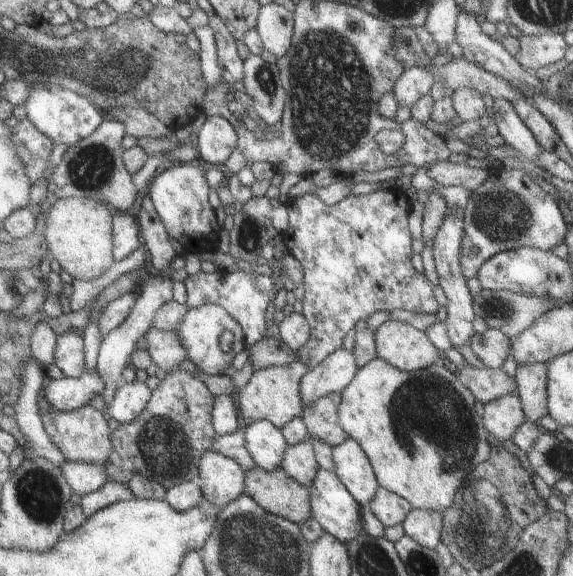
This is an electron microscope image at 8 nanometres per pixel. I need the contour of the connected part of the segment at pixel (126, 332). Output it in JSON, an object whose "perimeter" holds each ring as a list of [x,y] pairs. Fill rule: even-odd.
{"perimeter":[[[164,273],[152,277],[149,276],[143,286],[141,286],[134,305],[130,308],[129,314],[125,317],[125,320],[112,331],[109,331],[102,336],[96,358],[96,371],[99,378],[103,381],[103,388],[101,389],[100,395],[104,406],[102,415],[105,419],[109,418],[109,403],[111,402],[115,391],[122,383],[120,374],[129,364],[128,360],[130,354],[136,348],[135,343],[144,335],[144,332],[151,327],[150,322],[155,311],[162,304],[172,300],[172,284],[173,278],[170,277],[170,274]]]}

